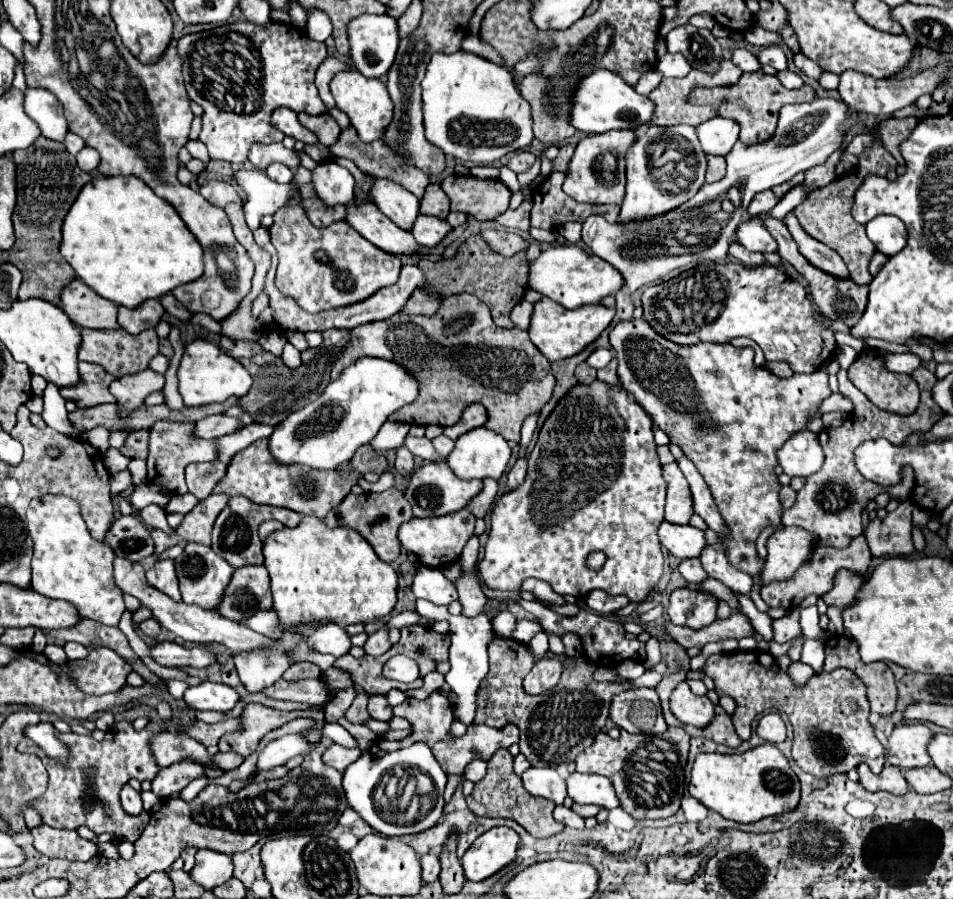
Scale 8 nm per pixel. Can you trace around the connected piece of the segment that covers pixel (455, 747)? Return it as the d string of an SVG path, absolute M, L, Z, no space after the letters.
M436 690L432 692L426 700L412 700L412 698L406 698L402 704L394 706L394 712L396 716L402 716L406 720L410 720L412 724L412 734L408 738L404 738L402 742L384 742L384 740L378 740L378 748L382 752L394 752L394 750L400 750L400 748L406 748L406 746L412 746L416 742L424 742L432 748L432 754L434 758L438 760L438 764L444 768L444 772L448 776L452 774L462 774L464 768L476 760L476 758L482 758L484 762L490 760L490 756L494 756L496 750L500 748L510 748L514 742L518 742L518 728L514 724L508 724L504 726L502 730L498 728L490 728L485 724L471 724L467 727L466 733L459 737L454 738L450 734L450 724L454 720L454 712L452 712L452 702L446 698L444 692Z

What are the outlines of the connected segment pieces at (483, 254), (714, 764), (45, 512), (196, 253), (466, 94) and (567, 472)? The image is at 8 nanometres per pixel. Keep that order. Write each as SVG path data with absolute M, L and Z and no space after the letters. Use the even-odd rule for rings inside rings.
M476 234L476 236L468 238L466 244L460 246L460 250L454 258L442 258L438 262L430 262L428 258L422 258L418 262L418 266L430 280L430 286L444 298L452 296L452 294L462 294L462 292L480 296L480 300L490 308L492 320L496 326L514 328L514 322L510 320L510 312L516 304L522 302L524 292L526 292L526 272L528 270L524 268L526 260L524 260L522 252L512 258L504 258L496 252L490 252L490 248L484 244L484 238L480 234ZM494 256L496 256L496 264L492 264Z
M774 744L756 746L744 754L698 754L692 768L690 794L726 820L752 824L790 812L800 802L800 782L786 756Z
M40 496L30 502L26 524L28 534L34 540L32 588L46 598L74 604L82 618L90 618L106 626L118 626L126 606L120 588L114 584L114 552L112 548L106 548L104 542L90 536L76 500L68 496Z
M110 176L88 182L64 220L60 252L84 284L102 298L126 308L138 308L144 300L166 296L174 288L194 282L204 274L204 252L200 242L192 236L176 208L168 200L156 196L152 188L136 176Z
M458 50L454 54L442 54L442 52L434 54L426 68L426 76L422 80L422 100L424 100L426 138L456 160L490 164L494 160L504 158L510 152L516 152L528 146L534 138L530 106L516 90L510 72L476 54L470 54L464 50Z
M596 380L590 386L578 384L572 388L544 422L538 442L528 456L524 484L502 494L492 510L486 556L476 564L478 580L492 590L512 590L520 594L520 586L526 578L538 578L548 582L560 596L570 594L584 598L592 590L604 590L610 596L624 594L632 602L642 602L660 580L664 562L658 526L664 520L666 482L654 446L650 416L622 386ZM592 552L606 554L606 562L600 570L592 570L586 564Z

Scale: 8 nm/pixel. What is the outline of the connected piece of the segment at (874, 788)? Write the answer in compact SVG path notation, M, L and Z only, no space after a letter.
M866 764L858 766L858 774L860 774L860 784L868 790L868 792L890 792L896 796L904 796L908 792L908 782L902 774L900 768L886 764L882 774L874 774Z

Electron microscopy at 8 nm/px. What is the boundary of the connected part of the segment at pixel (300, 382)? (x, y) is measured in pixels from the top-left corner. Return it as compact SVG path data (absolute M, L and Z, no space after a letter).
M332 328L332 330L326 330L322 336L324 336L324 344L320 348L310 348L310 350L302 352L302 366L292 372L290 372L290 368L284 366L284 362L280 358L276 358L270 352L262 352L258 356L240 360L244 364L244 368L250 372L250 376L254 378L254 384L252 384L250 392L242 400L238 400L238 406L242 406L252 416L252 422L278 426L292 412L304 408L308 402L316 400L320 396L320 392L324 392L324 388L330 382L328 372L330 372L332 364L336 362L336 358L346 348L350 332Z

